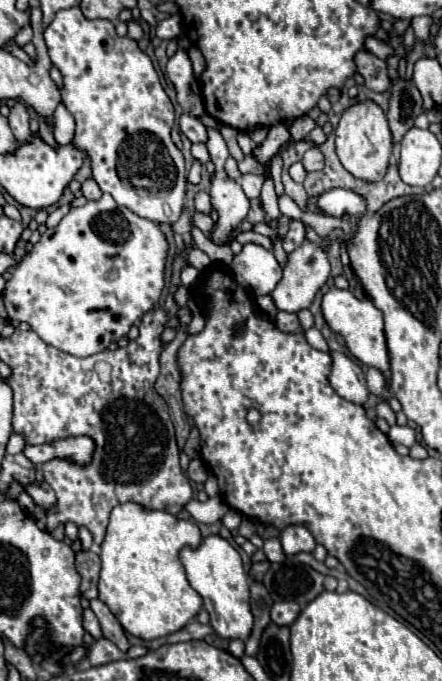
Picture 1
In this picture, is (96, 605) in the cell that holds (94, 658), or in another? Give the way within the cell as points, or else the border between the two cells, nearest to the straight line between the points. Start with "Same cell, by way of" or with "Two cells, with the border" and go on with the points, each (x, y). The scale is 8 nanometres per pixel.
Two cells, with the border (103, 636), (106, 639), (113, 641), (118, 646), (118, 649), (121, 649), (126, 654)

